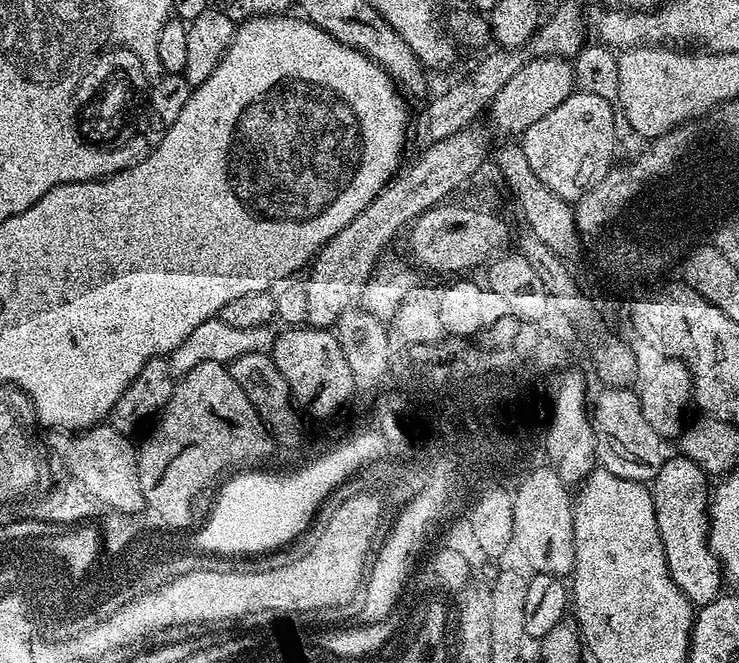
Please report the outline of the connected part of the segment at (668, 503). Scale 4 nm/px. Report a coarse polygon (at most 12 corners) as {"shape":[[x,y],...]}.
{"shape":[[679,454],[650,484],[670,578],[690,603],[722,592],[709,477]]}

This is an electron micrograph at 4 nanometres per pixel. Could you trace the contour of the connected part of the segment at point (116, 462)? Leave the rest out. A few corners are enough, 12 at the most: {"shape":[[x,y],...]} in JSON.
{"shape":[[105,422],[60,430],[47,451],[101,500],[144,508],[137,449]]}

